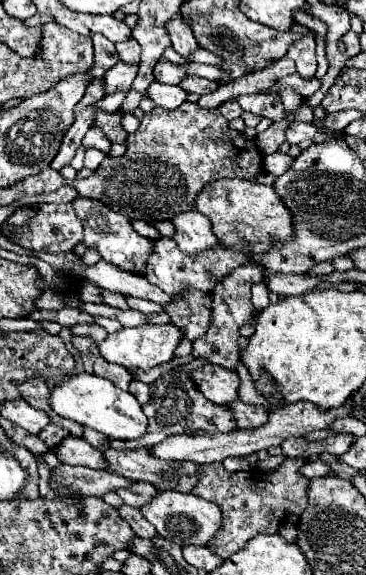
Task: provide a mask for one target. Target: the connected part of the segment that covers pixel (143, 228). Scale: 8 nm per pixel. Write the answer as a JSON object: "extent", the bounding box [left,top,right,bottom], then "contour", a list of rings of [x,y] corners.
{"extent":[132,220,162,240],"contour":[[[136,220],[136,222],[132,222],[134,224],[134,230],[138,232],[138,234],[142,234],[142,236],[146,236],[146,238],[152,238],[152,240],[158,240],[158,236],[162,236],[156,228],[154,228],[154,224],[150,224],[150,222],[144,222],[144,220]]]}

